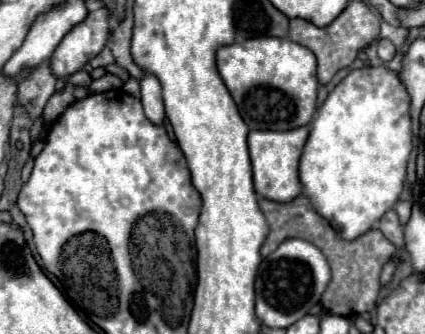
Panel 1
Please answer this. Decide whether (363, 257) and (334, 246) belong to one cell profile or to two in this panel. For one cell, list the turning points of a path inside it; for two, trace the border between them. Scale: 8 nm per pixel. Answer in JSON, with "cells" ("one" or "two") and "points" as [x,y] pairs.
{"cells":"one","points":[[348,255]]}

